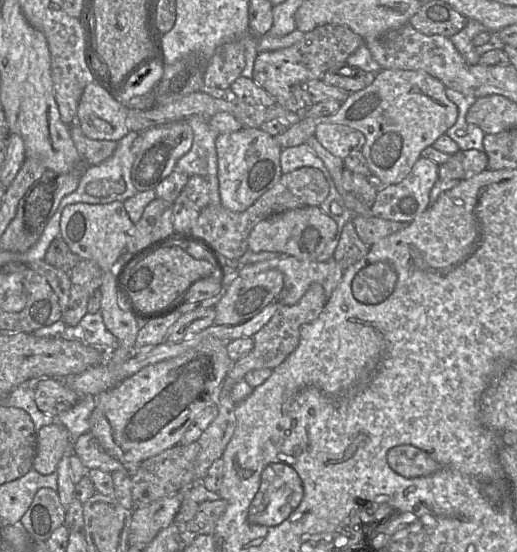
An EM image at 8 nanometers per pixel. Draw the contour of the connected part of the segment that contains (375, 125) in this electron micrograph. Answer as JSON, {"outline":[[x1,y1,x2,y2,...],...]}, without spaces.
{"outline":[[381,70,364,89,349,93,340,109,325,117,303,117,283,134,274,136,282,149,305,144,321,123,349,126,364,136,362,154,378,187,397,184,411,172,421,152,452,127,458,107,448,99,445,85,424,71]]}

